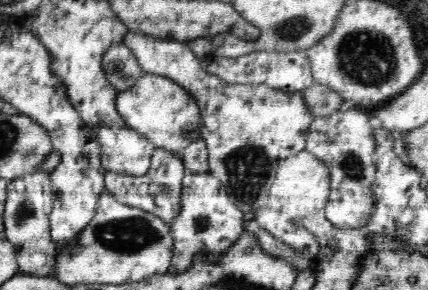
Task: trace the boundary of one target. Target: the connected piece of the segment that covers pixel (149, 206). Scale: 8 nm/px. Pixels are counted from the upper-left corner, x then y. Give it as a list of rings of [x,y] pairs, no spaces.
[[[156,148],[151,157],[150,169],[142,177],[106,171],[104,173],[105,190],[114,196],[118,202],[150,212],[151,215],[162,218],[171,226],[171,222],[177,217],[180,210],[179,202],[185,173],[182,154]]]

